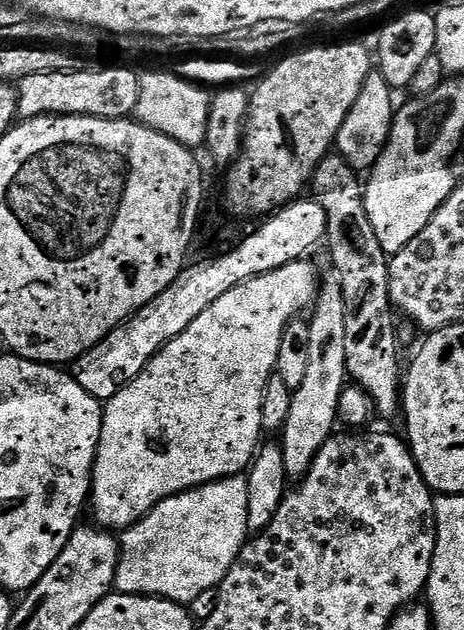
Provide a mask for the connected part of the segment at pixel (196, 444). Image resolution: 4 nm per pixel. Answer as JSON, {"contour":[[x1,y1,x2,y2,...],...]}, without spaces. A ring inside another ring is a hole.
{"contour":[[300,260,285,264,268,274,262,274,256,278,245,280,237,284,237,288,229,288,225,296,213,300,181,336,169,340,149,360,149,364,134,378,117,396,106,399,103,408,103,428,101,440,99,441,99,452,95,457,95,467,91,473,91,496,90,505,95,505,95,514,99,517,98,523,105,528,126,528,134,526,140,522,154,506,161,504,167,498,174,494,183,494,186,490,196,490,198,486,204,486,210,482,216,482,222,478,233,478,242,475,254,463,257,451,260,449,261,441,259,437,265,434,263,428,263,397,266,394,266,388,271,379,271,375,276,373,279,364,279,353,281,352,282,338,287,325,292,319,298,319,303,314,302,310,310,311,314,307,321,289,321,277,315,271,315,266,309,260]]}

